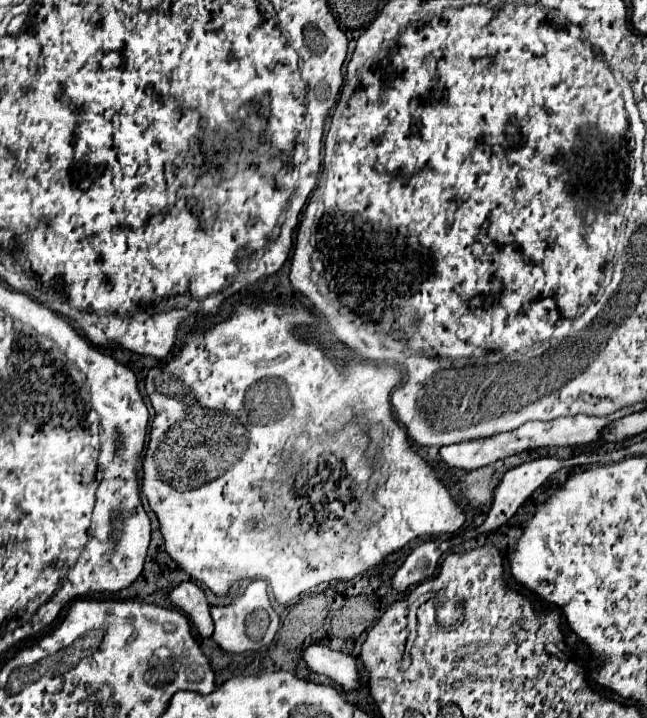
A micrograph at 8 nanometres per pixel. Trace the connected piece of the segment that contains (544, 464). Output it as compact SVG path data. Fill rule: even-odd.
M588 453L576 455L569 458L568 461L565 459L554 459L554 457L544 457L544 459L530 461L530 463L522 463L522 465L518 465L518 467L506 471L504 477L502 477L502 481L494 487L494 493L492 493L492 507L490 507L490 511L488 511L488 515L486 515L486 519L484 519L484 523L482 523L480 527L476 527L474 533L476 533L476 535L478 535L478 533L488 533L488 531L500 527L502 523L506 523L506 521L516 513L516 509L524 503L524 499L528 499L528 497L532 495L534 487L538 487L540 483L545 483L553 473L556 473L564 467L585 466L580 465L580 463L576 465L576 457L580 457L580 455L588 455ZM520 491L522 491L522 493L520 493Z

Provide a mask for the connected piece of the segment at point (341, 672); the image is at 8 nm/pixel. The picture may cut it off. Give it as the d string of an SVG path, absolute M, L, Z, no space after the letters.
M308 645L302 651L302 659L314 673L334 679L344 689L358 687L358 669L356 669L356 661L350 655L332 651L324 645Z

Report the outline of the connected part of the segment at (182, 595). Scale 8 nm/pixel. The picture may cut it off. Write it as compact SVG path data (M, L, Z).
M180 583L178 587L170 589L170 603L178 607L198 629L202 637L210 637L214 631L210 619L210 607L204 597L204 591L194 583Z

